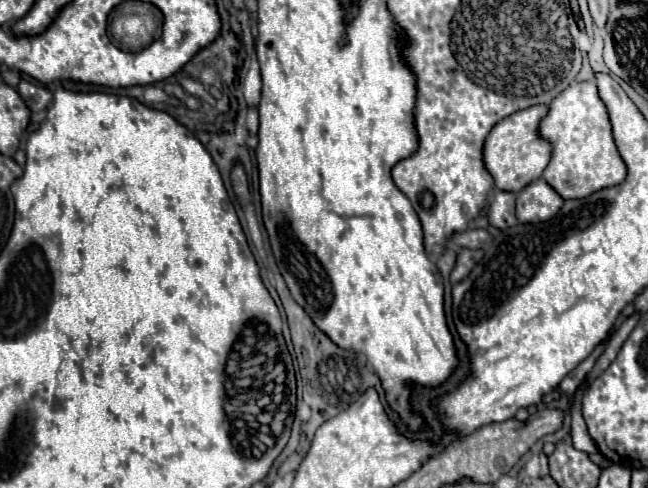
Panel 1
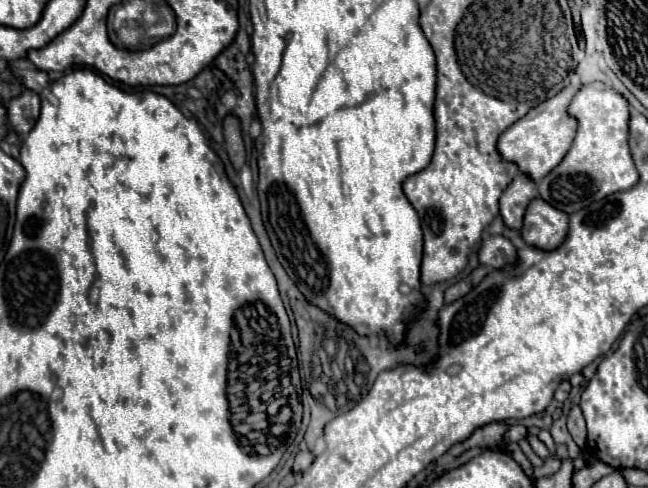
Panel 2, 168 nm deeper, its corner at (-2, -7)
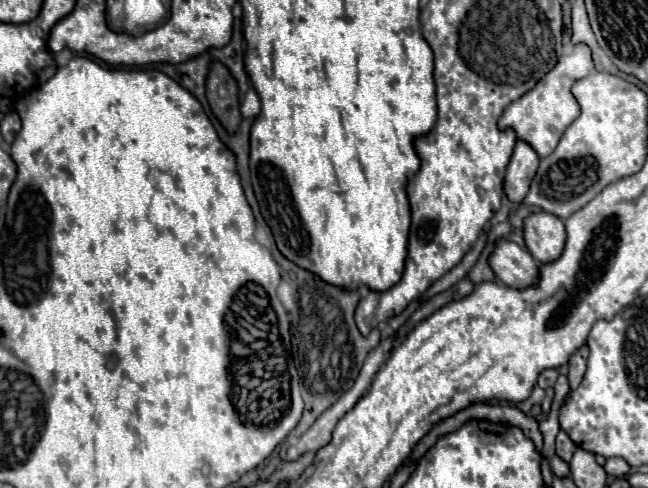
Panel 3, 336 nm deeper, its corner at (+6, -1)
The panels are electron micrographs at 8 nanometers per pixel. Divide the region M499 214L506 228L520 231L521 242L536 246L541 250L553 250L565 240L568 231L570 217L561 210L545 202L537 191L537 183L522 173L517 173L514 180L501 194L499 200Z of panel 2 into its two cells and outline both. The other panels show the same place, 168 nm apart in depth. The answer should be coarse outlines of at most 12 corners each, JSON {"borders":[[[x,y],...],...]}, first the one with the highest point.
{"borders":[[[517,173],[499,200],[506,228],[522,229],[537,183]],[[539,195],[528,204],[521,242],[553,250],[570,217]]]}

